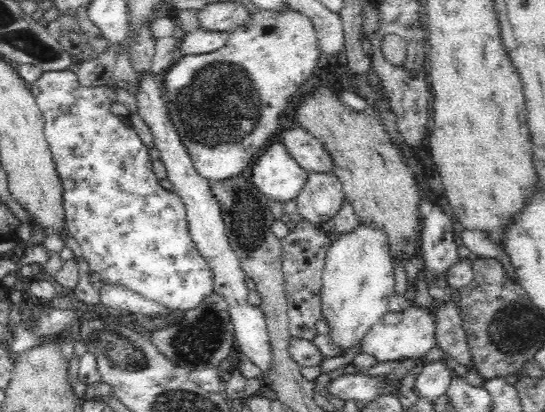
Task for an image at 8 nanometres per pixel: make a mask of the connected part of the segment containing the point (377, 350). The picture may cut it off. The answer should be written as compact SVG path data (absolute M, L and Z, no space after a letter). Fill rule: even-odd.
M412 304L399 313L387 311L375 325L371 326L369 333L362 339L360 351L375 357L378 362L401 361L402 359L415 360L417 357L425 356L427 351L435 347L435 336L435 313Z

